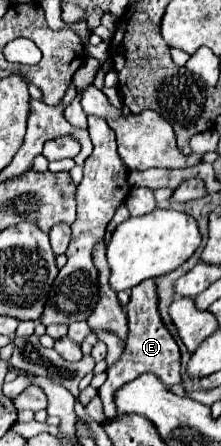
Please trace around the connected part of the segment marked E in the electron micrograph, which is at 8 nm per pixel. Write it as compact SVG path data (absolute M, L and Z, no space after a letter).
M147 280L141 282L139 286L131 288L131 300L127 304L127 324L129 324L129 334L125 340L125 350L121 354L121 358L109 366L107 374L107 382L99 388L99 396L103 400L103 408L107 418L117 418L117 410L113 404L113 396L119 390L119 386L123 386L125 382L135 380L137 376L141 376L143 372L153 372L165 386L173 386L173 384L181 384L181 356L179 356L179 346L173 340L173 336L167 332L167 328L163 326L159 312L157 312L157 294L155 294L155 282Z

